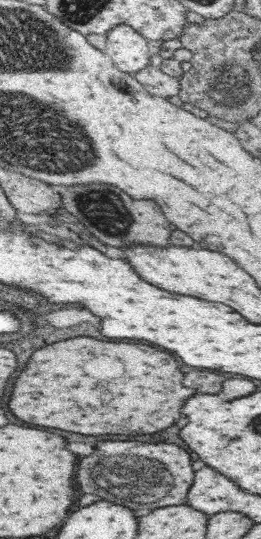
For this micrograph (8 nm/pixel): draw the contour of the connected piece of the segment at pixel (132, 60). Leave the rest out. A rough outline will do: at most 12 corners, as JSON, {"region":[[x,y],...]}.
{"region":[[133,27],[106,33],[105,52],[121,72],[149,64],[150,44]]}

